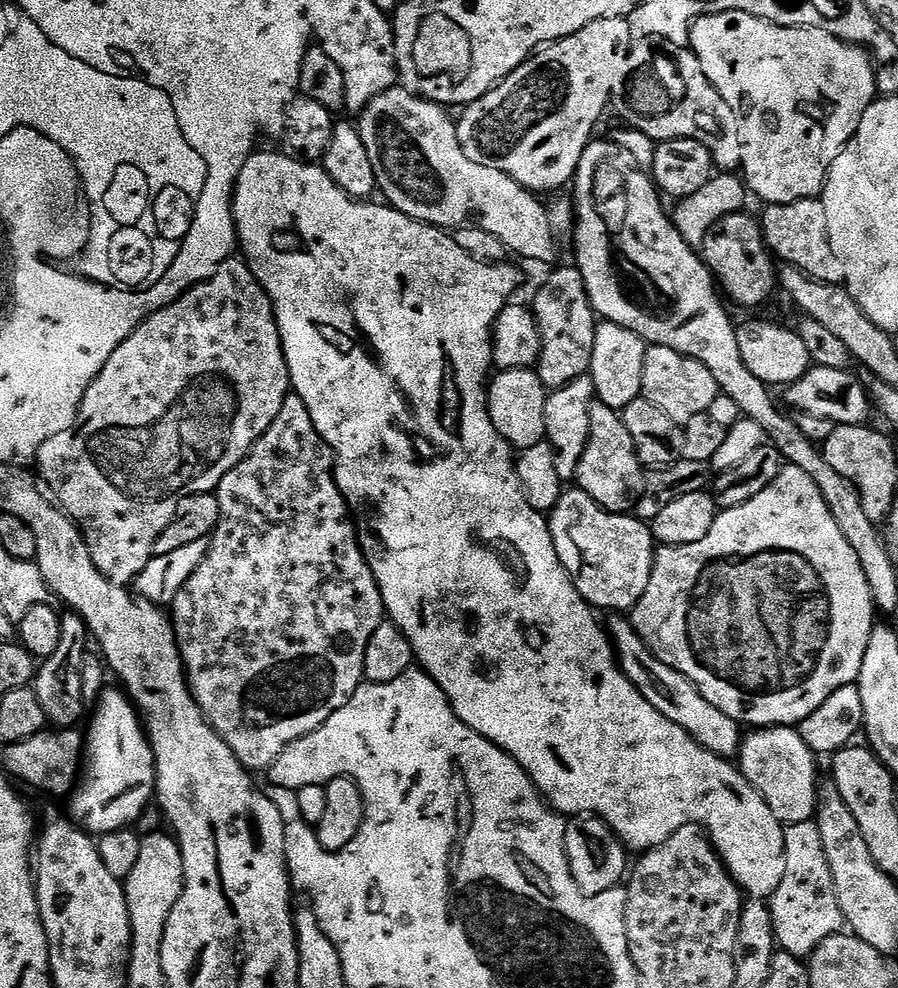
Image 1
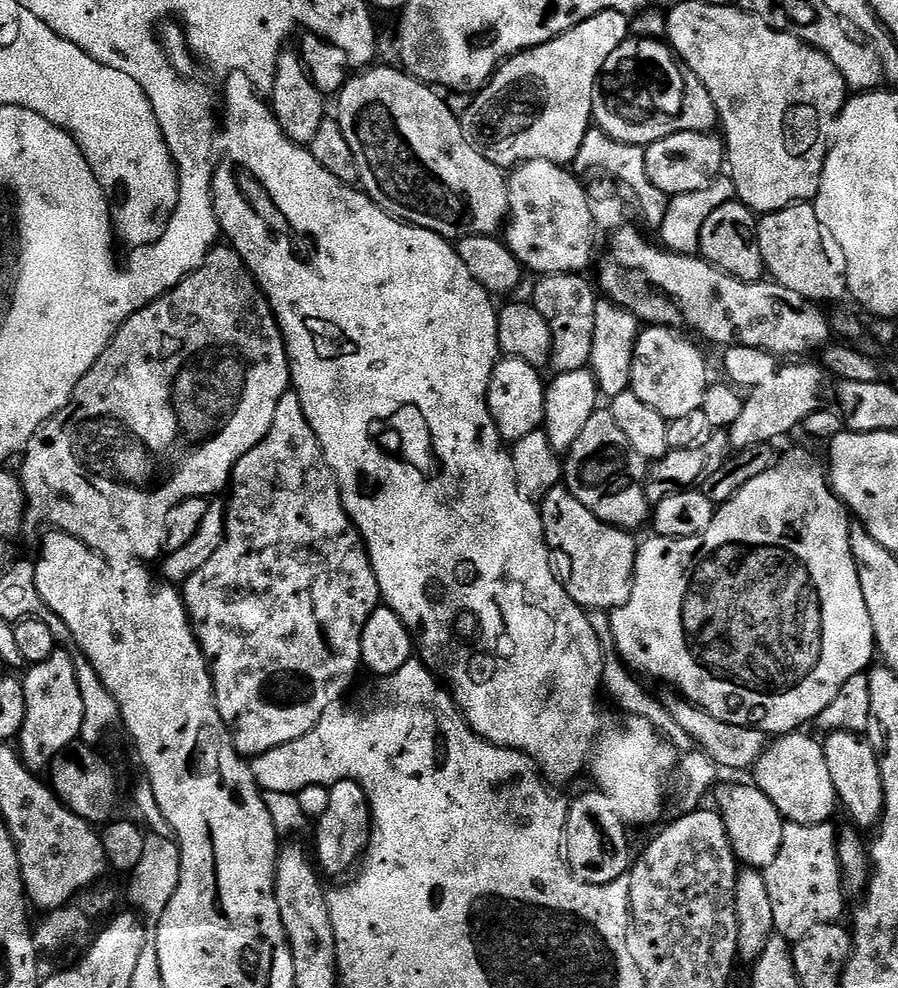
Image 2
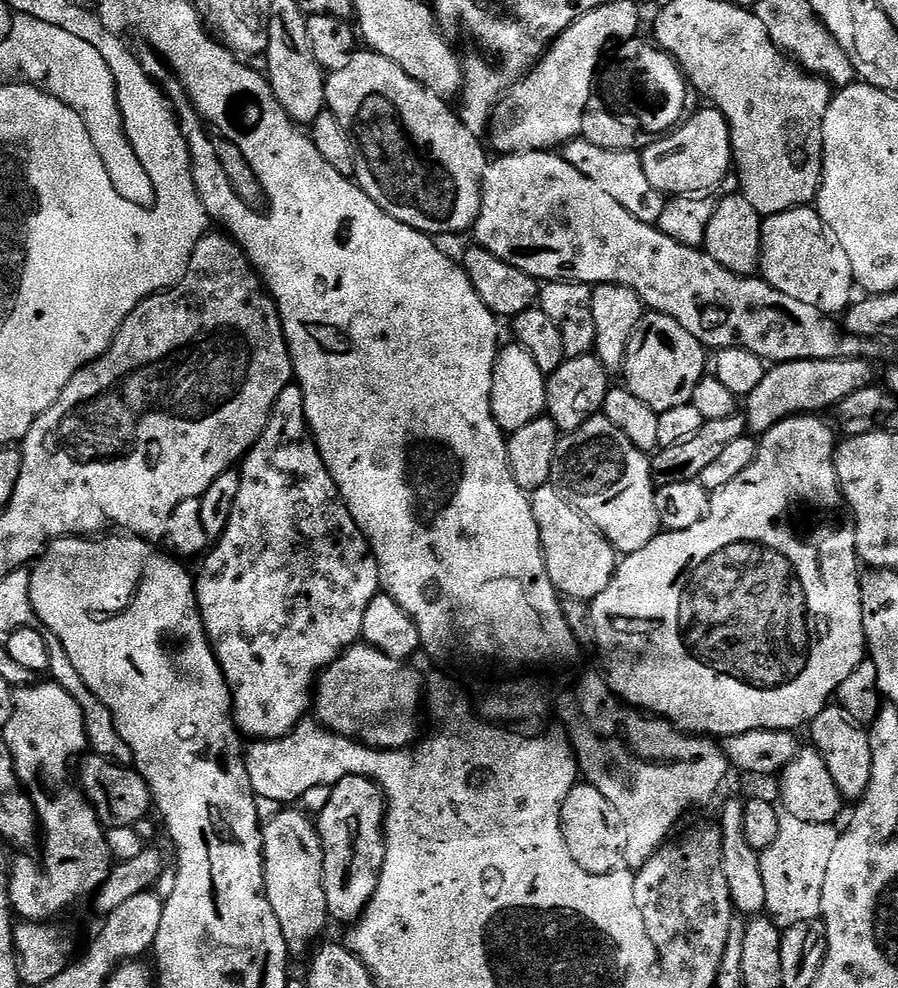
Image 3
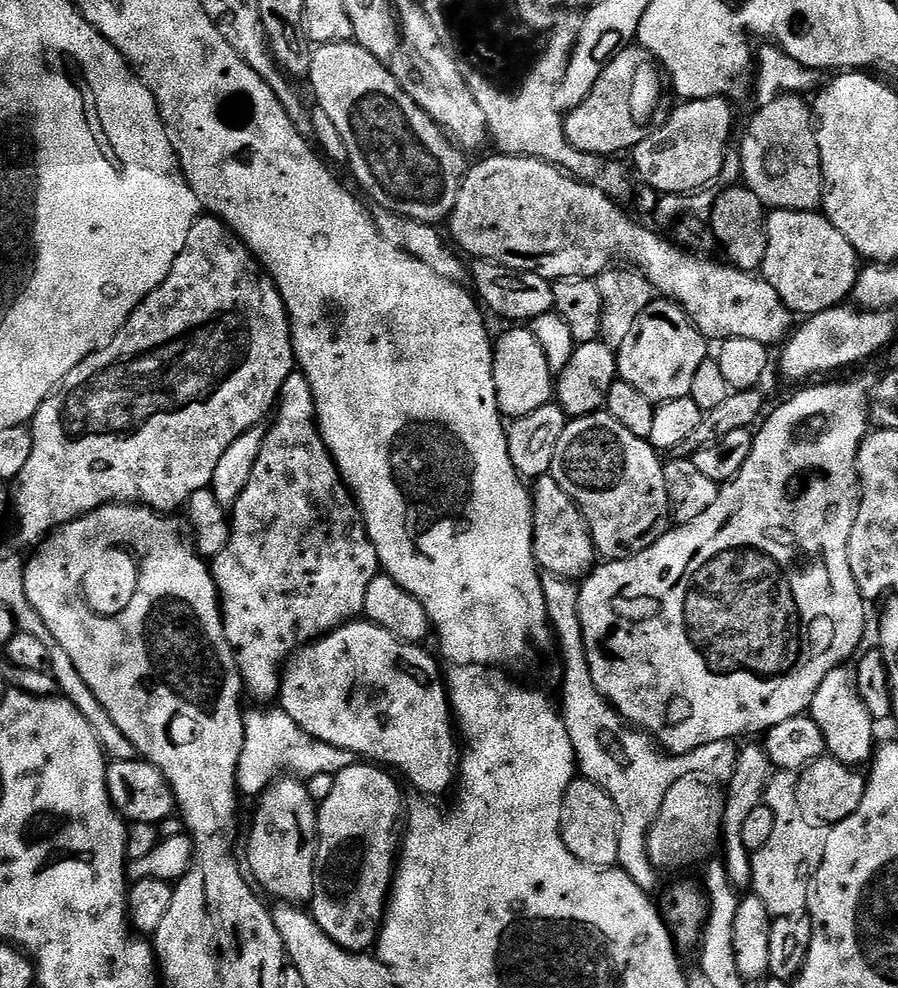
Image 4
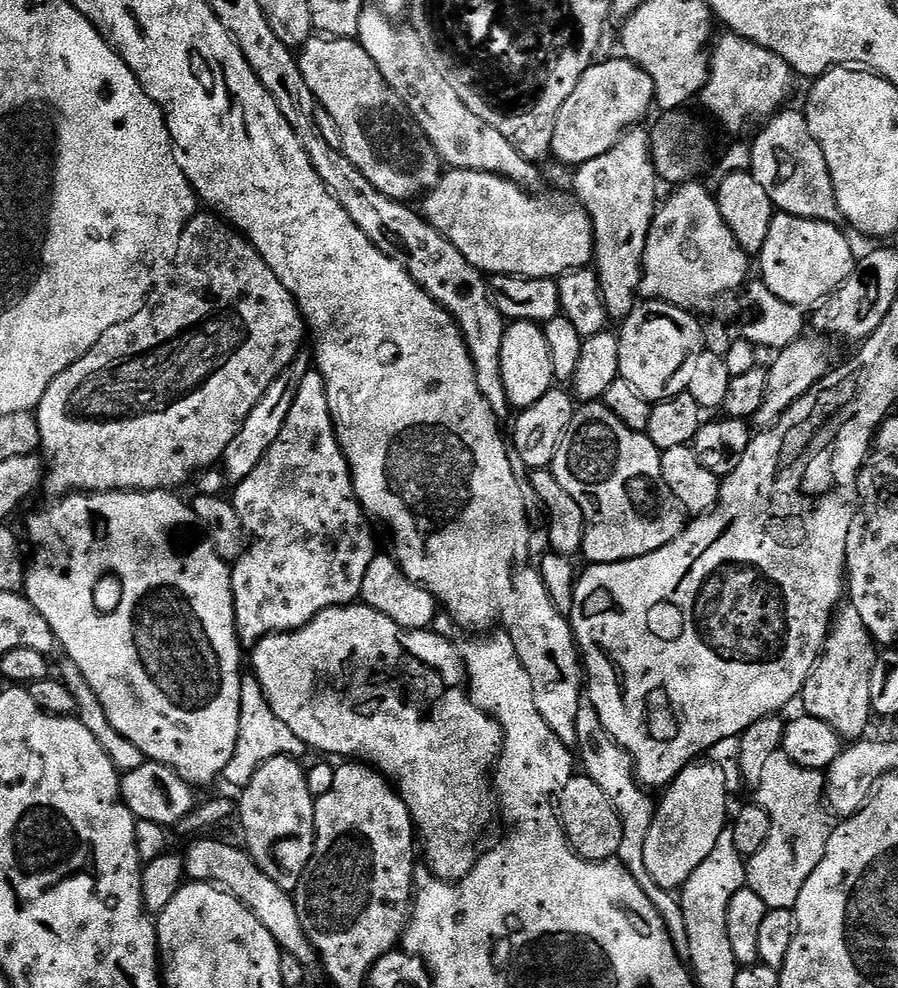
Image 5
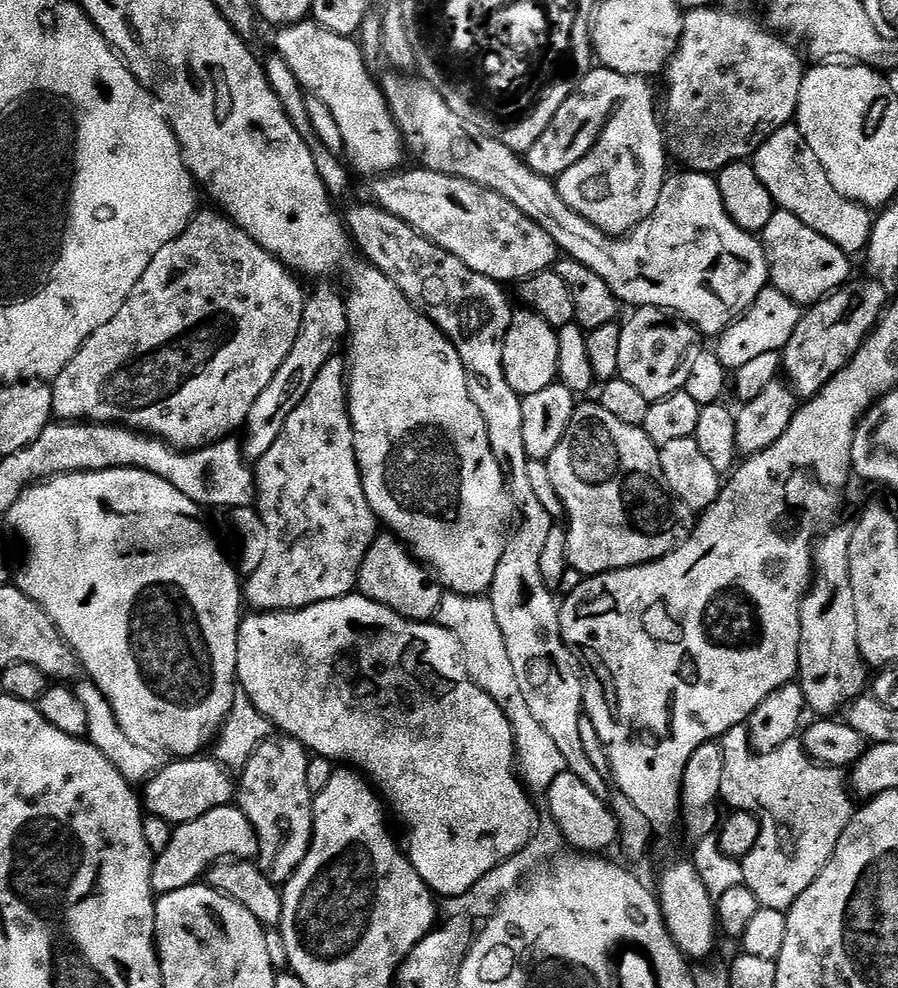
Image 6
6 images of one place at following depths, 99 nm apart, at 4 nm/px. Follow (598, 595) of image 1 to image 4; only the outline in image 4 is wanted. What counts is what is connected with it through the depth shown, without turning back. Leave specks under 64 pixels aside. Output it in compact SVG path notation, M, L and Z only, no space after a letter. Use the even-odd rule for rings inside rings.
M549 474L535 481L530 495L534 522L532 555L536 557L537 565L547 575L560 576L561 579L571 582L587 576L597 563L598 553L592 544L588 523L584 521L584 515L570 498L570 494L566 494L566 490L562 490L562 486L558 486L555 478Z

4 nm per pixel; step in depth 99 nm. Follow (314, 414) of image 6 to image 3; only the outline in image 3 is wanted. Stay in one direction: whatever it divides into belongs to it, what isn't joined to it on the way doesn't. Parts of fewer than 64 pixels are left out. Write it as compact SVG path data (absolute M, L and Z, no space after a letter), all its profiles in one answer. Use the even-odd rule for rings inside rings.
M295 382L288 384L286 390L278 394L278 402L274 402L274 410L266 422L266 430L262 430L258 442L248 451L238 471L240 473L238 498L232 507L230 522L223 534L211 545L207 555L203 557L204 565L201 566L200 573L197 571L194 576L196 601L204 619L208 640L212 643L220 669L224 672L228 688L232 692L232 715L237 729L245 737L252 736L248 738L253 741L276 740L280 736L287 736L307 717L304 716L307 712L309 715L314 704L312 691L320 673L331 666L347 648L361 639L360 631L362 618L366 618L366 606L370 606L372 599L381 591L380 568L376 565L372 550L364 539L364 535L360 533L360 528L354 522L350 510L340 499L340 491L336 489L330 470L326 470L322 462L322 454L318 450L316 440L312 437L312 431L308 429L304 395L299 384Z

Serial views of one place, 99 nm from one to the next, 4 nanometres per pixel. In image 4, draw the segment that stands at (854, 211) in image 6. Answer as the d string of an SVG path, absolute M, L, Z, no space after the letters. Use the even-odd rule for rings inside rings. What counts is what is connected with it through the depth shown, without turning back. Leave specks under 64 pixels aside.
M788 94L775 104L763 105L759 109L760 113L749 122L744 132L744 141L738 145L744 167L743 183L772 210L785 208L791 212L814 212L824 202L824 171L816 141L814 112L800 100L803 99L799 95Z

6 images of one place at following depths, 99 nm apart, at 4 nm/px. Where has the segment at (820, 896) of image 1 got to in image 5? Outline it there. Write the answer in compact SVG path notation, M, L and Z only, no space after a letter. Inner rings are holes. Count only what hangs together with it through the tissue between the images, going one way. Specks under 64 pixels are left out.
M783 750L774 754L774 758L770 758L766 762L765 768L762 770L762 778L758 785L760 791L760 800L758 806L762 810L766 810L766 814L770 818L770 834L766 838L766 842L762 846L762 850L758 850L758 854L747 857L747 887L754 890L754 894L758 894L758 898L762 898L762 902L766 902L768 909L774 908L791 908L795 909L798 902L798 894L802 894L802 886L806 886L806 878L810 878L810 874L814 874L814 866L818 866L818 862L822 862L822 854L826 854L826 842L830 838L834 827L833 817L830 815L830 809L824 799L824 778L825 773L815 768L803 768L794 763Z

